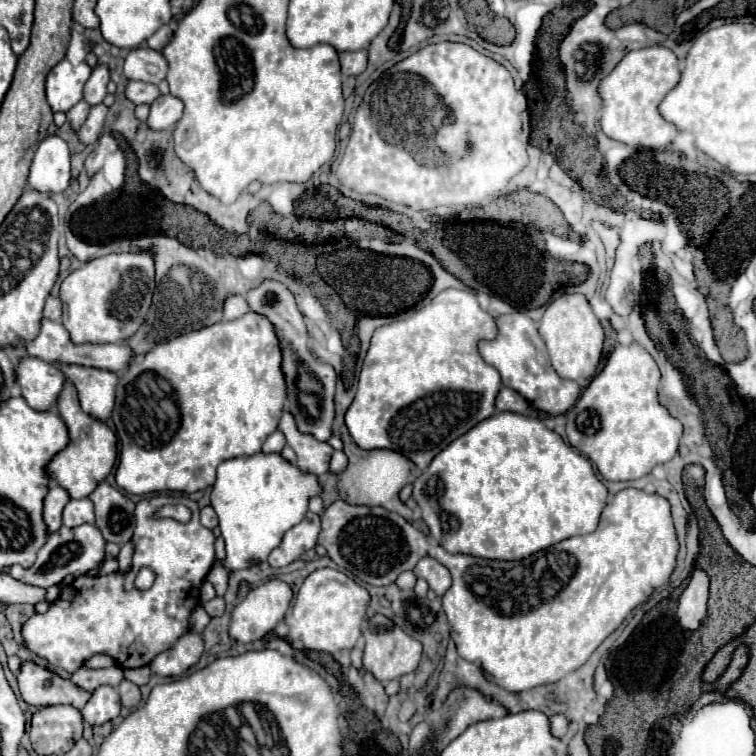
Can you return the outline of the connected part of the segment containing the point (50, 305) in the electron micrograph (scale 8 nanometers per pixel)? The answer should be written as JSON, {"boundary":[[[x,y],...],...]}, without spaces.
{"boundary":[[[49,296],[49,298],[45,300],[43,316],[45,316],[45,318],[49,318],[49,320],[55,320],[55,322],[59,322],[59,320],[61,320],[61,300],[59,300],[59,298],[53,298],[53,296]]]}

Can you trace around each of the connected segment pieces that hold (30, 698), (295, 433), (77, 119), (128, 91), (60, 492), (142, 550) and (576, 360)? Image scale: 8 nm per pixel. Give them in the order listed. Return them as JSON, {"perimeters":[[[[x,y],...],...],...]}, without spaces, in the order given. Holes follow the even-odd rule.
{"perimeters":[[[[27,662],[21,666],[17,682],[23,694],[23,700],[31,706],[71,704],[77,710],[81,710],[91,696],[89,692],[83,692],[81,688],[77,688],[71,680],[63,680],[61,676],[33,662]]],[[[283,412],[277,430],[285,434],[287,444],[295,450],[297,466],[301,472],[311,472],[315,476],[321,476],[329,470],[333,448],[325,442],[317,442],[313,436],[301,434],[295,426],[295,418],[289,412]]],[[[81,100],[81,102],[77,102],[77,104],[67,112],[67,118],[69,118],[73,130],[79,130],[79,126],[85,122],[89,110],[91,110],[91,106],[89,106],[85,100]]],[[[131,80],[125,88],[125,96],[133,102],[133,104],[151,104],[157,96],[159,96],[159,88],[155,84],[147,84],[147,82],[135,82]]],[[[51,486],[45,500],[43,500],[43,522],[47,526],[47,532],[57,532],[61,528],[61,512],[65,504],[69,502],[69,496],[63,488]]],[[[153,496],[143,498],[137,504],[135,510],[135,554],[131,562],[129,572],[113,572],[107,576],[77,576],[71,586],[65,586],[59,594],[59,598],[49,606],[43,614],[33,614],[21,628],[23,644],[39,658],[45,658],[49,664],[63,668],[67,672],[75,672],[81,668],[81,664],[91,658],[93,654],[107,654],[111,656],[119,668],[141,668],[147,666],[159,652],[165,652],[183,636],[189,632],[189,618],[191,612],[199,606],[199,592],[205,576],[213,568],[215,562],[215,550],[213,542],[215,536],[209,528],[201,526],[199,522],[199,506],[197,502],[185,498],[185,496]],[[167,504],[185,504],[191,510],[191,520],[187,524],[181,524],[173,518],[155,518],[155,512]],[[147,566],[155,572],[155,582],[149,590],[137,590],[133,580],[137,572]]],[[[563,294],[555,298],[547,306],[539,322],[539,334],[547,346],[551,364],[559,376],[575,380],[575,382],[585,382],[595,376],[597,364],[601,360],[601,350],[603,350],[603,328],[599,320],[595,318],[585,296]]]]}

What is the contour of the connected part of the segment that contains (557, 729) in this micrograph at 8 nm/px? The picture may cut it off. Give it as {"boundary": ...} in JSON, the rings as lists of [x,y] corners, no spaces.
{"boundary":[[[555,714],[555,716],[549,716],[549,724],[551,724],[551,732],[553,736],[565,740],[569,736],[569,722],[563,714]]]}

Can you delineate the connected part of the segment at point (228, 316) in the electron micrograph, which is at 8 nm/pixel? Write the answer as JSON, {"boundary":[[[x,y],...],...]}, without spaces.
{"boundary":[[[229,296],[225,300],[225,314],[223,314],[225,320],[237,320],[239,316],[243,316],[247,312],[249,312],[249,304],[243,296]]]}

